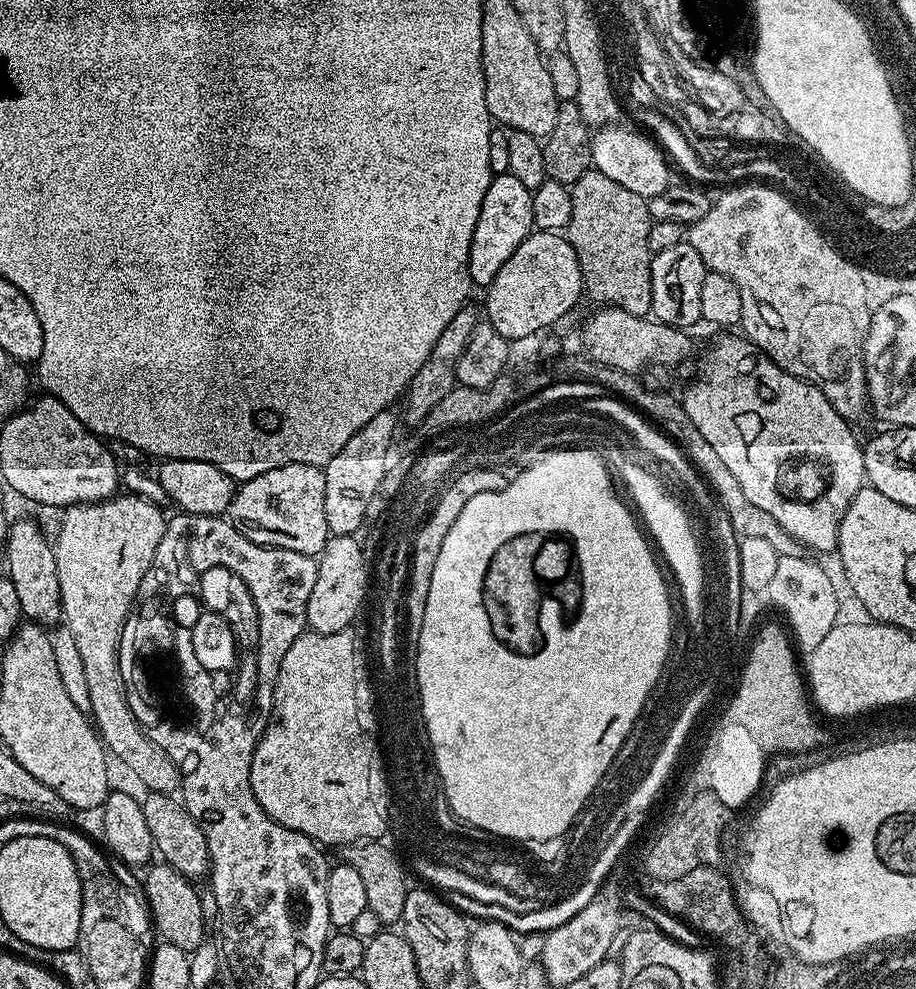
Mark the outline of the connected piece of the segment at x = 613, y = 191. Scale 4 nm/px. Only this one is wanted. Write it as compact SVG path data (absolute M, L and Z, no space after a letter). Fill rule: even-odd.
M590 170L570 185L574 214L566 229L566 238L580 263L584 292L600 306L621 308L635 316L647 317L652 311L652 257L648 239L653 219L648 212L648 201L597 170Z

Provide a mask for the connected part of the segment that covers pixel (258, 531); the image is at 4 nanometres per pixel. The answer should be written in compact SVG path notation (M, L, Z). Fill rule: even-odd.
M321 465L278 466L278 470L266 470L266 474L258 474L258 478L243 481L236 489L226 516L250 542L319 557L330 535L325 499L326 474Z

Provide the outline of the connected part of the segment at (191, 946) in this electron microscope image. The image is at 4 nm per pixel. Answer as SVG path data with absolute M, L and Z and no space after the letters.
M153 863L147 869L149 872L142 876L142 896L146 901L151 923L154 925L155 935L160 935L159 939L163 943L178 946L178 950L191 954L206 940L206 923L202 916L202 902L197 885L178 870L172 869L170 865L156 863Z

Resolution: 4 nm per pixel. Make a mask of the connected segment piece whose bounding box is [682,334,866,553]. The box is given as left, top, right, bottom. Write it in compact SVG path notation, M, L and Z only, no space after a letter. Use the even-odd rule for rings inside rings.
M736 334L717 335L720 337L713 342L704 360L704 380L690 385L682 395L686 414L690 414L690 422L698 426L706 442L722 457L726 470L738 478L742 494L754 506L766 510L805 549L831 553L836 546L842 514L846 514L854 494L866 484L861 441L856 441L853 425L834 410L818 386L782 371L751 340L732 335Z

